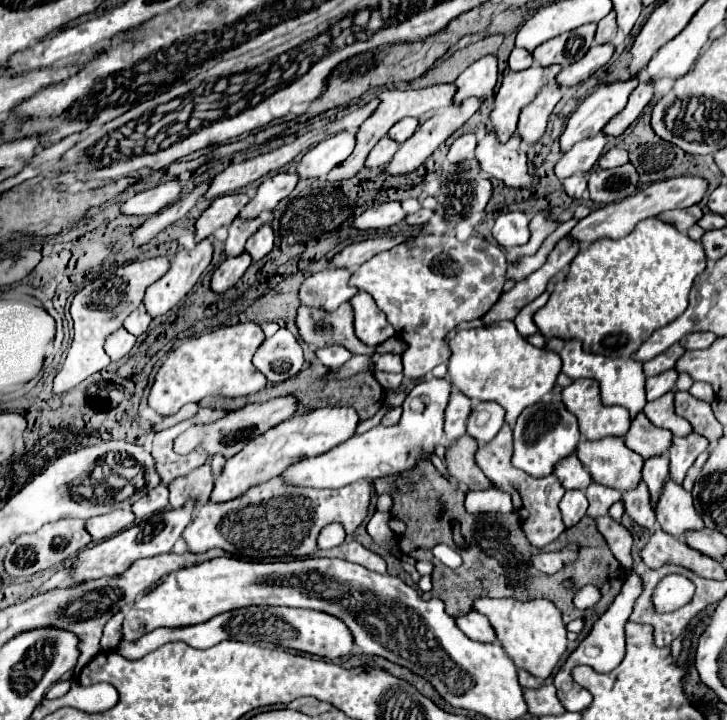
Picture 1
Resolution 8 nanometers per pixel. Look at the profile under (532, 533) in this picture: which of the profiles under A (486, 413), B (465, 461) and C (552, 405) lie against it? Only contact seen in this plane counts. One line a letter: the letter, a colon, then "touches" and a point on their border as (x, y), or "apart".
A: touches (494, 437)
B: touches (482, 469)
C: touches (519, 468)

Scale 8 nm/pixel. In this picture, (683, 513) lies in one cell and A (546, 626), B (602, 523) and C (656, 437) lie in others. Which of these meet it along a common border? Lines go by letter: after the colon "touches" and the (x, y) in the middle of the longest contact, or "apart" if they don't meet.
A: apart
B: apart
C: apart

